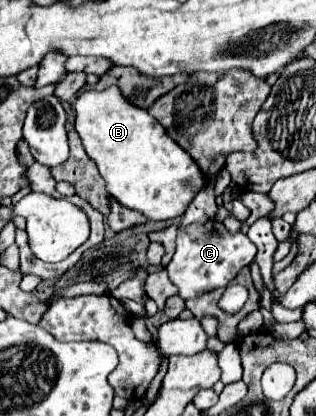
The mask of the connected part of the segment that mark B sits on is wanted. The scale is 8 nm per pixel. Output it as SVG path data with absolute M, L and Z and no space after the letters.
M116 85L106 87L104 91L80 91L74 97L76 111L76 131L82 139L82 145L90 159L94 159L102 179L106 181L106 189L114 195L124 207L136 209L144 213L148 219L174 219L180 217L196 193L204 187L202 173L194 159L164 131L164 127L148 113L148 109L136 107L128 103Z

